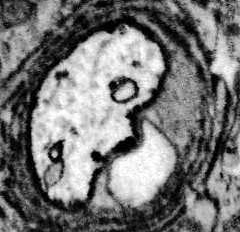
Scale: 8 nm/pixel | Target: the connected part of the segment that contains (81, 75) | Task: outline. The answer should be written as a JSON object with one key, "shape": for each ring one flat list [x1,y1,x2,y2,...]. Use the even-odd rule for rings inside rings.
{"shape":[[120,21,114,29,100,27,88,33,68,55,58,59,46,71,30,111,30,157,34,169,42,171,36,155,44,155,44,147,54,147,56,143,62,145,60,179,46,187,44,179,38,179,40,189,50,201,64,209,88,201,94,175,102,169,104,159,136,139,132,115,156,97,166,69,168,63,162,45,136,23],[124,81,132,81,138,91,130,101,118,103,112,97,112,87],[36,165,40,165,40,169]]}

